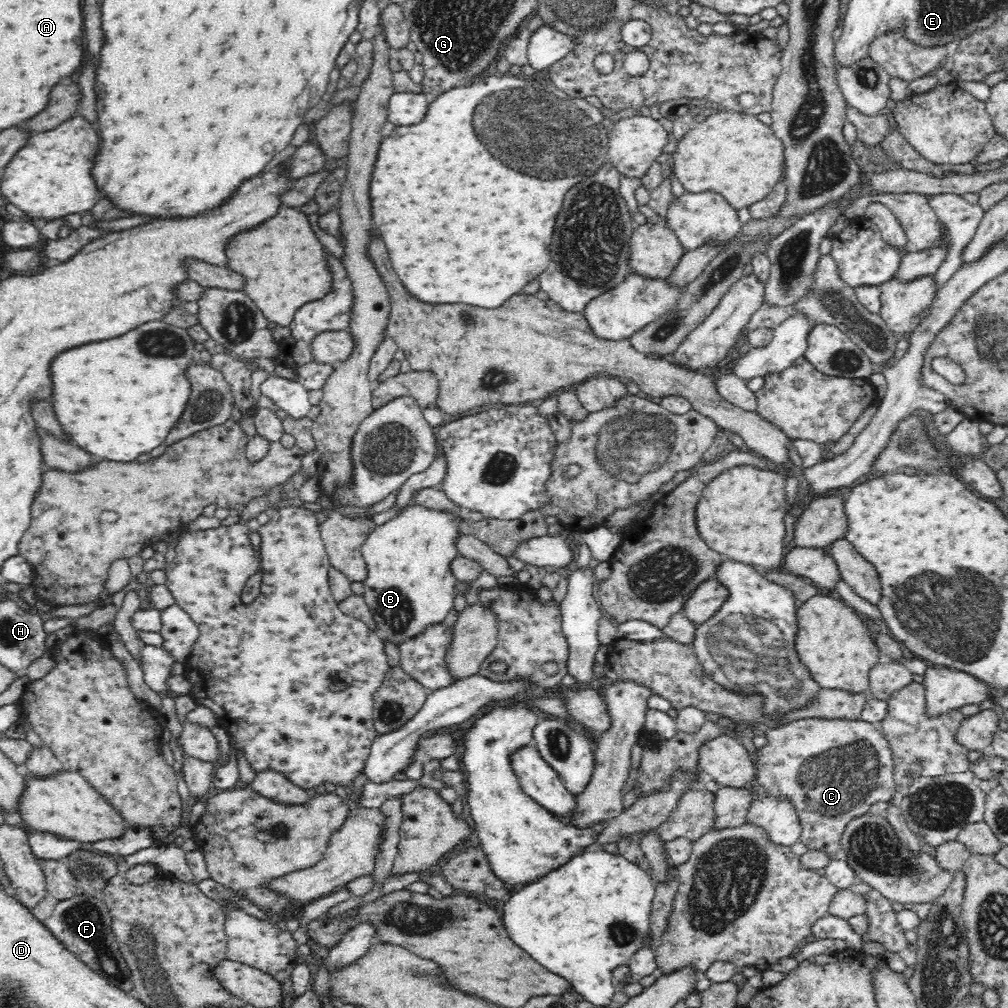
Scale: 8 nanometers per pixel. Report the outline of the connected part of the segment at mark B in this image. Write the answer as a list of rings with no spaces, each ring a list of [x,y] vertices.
[[[406,505],[397,515],[374,527],[361,546],[368,565],[363,597],[370,607],[382,638],[399,644],[421,633],[430,623],[443,621],[454,607],[459,580],[452,573],[452,560],[458,558],[458,538],[463,520],[450,509]]]

